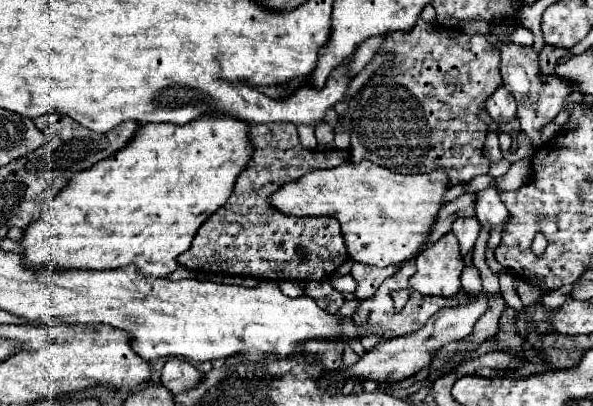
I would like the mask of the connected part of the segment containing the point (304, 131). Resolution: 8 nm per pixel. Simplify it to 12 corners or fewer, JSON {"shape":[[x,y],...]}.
{"shape":[[299,125],[301,145],[315,149],[315,127]]}

